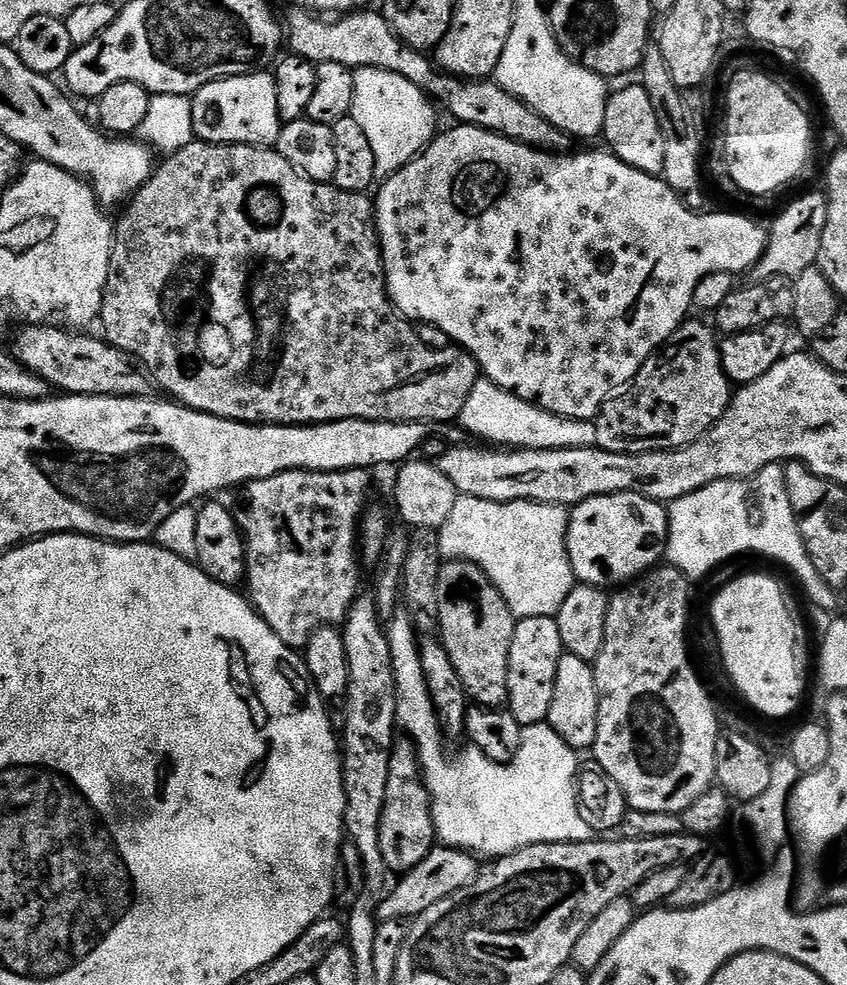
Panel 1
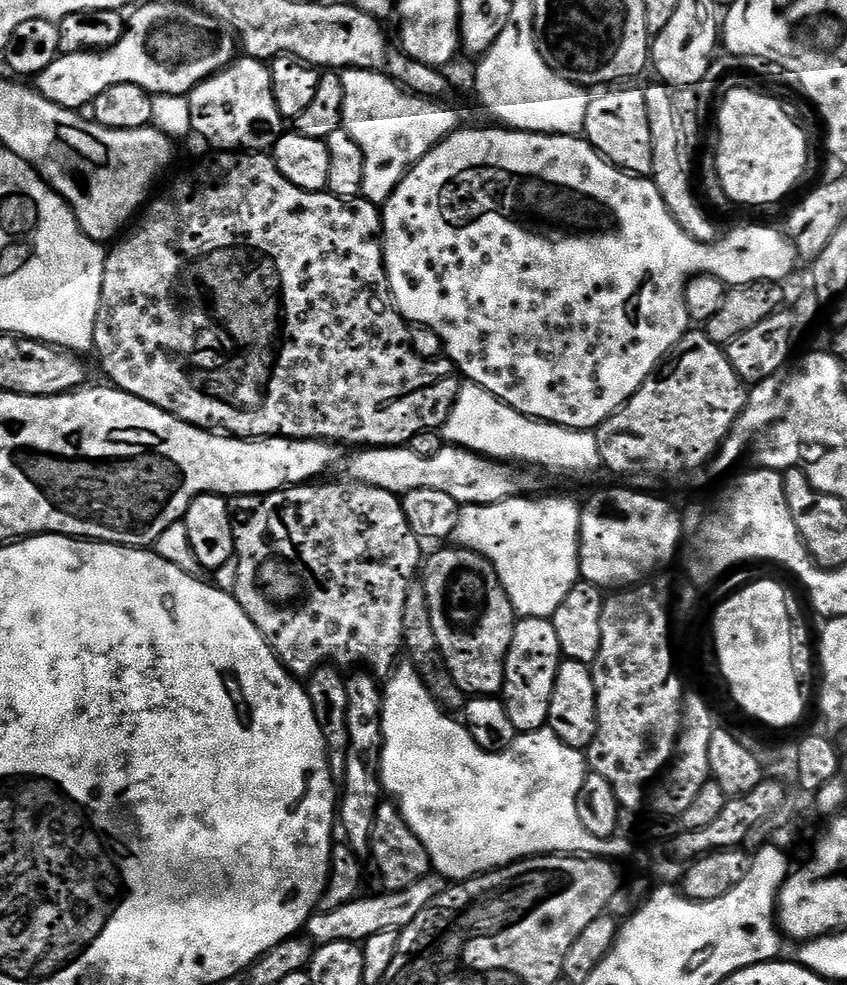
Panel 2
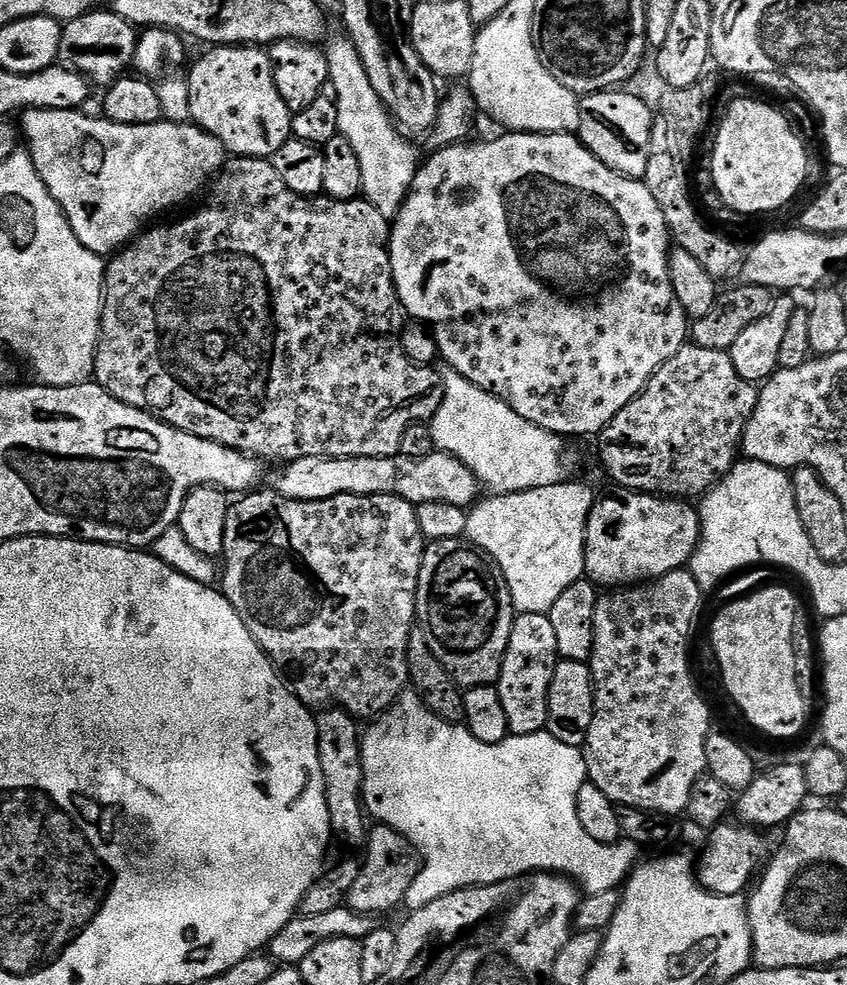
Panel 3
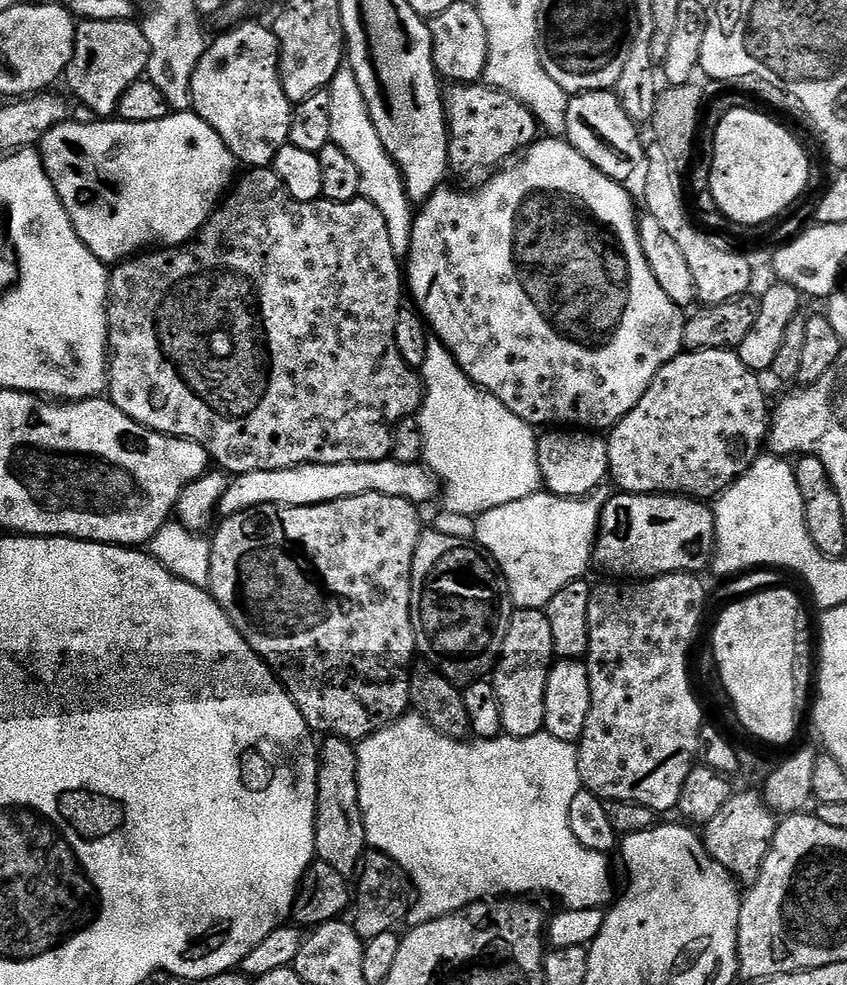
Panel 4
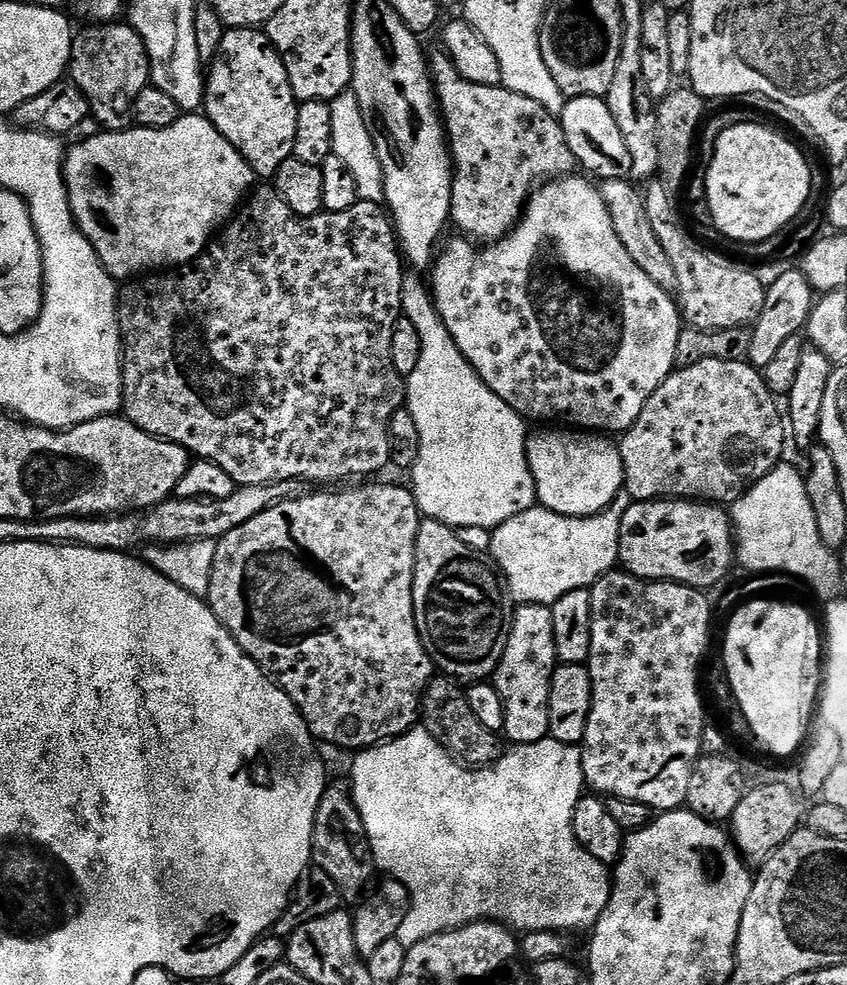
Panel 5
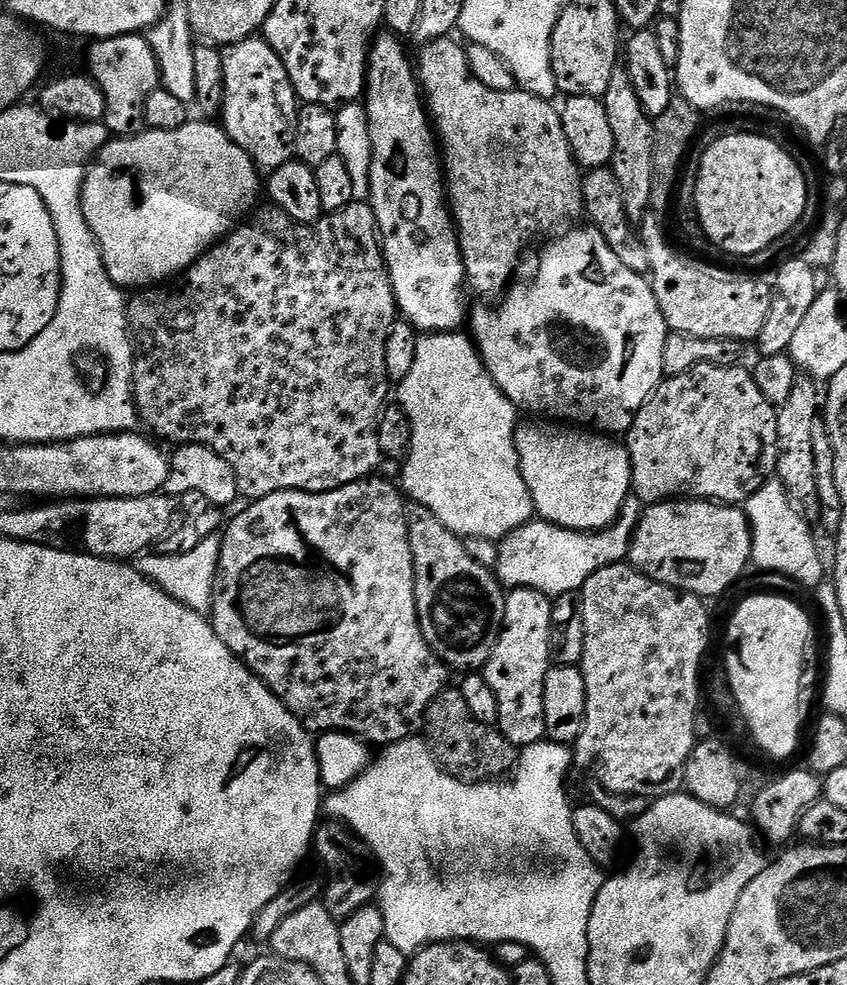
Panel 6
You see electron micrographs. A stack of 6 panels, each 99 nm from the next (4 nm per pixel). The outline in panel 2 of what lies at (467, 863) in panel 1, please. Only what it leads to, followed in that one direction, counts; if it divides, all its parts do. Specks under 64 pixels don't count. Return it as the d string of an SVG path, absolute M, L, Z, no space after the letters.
M429 874L414 882L414 886L406 886L406 890L384 890L381 891L381 896L360 894L345 904L336 904L334 910L317 910L308 919L307 939L313 945L319 946L330 942L363 942L374 938L374 934L382 934L382 930L400 932L406 926L410 926L410 922L414 922L414 918L418 918L418 914L422 914L422 910L426 910L445 887L445 881L441 877Z

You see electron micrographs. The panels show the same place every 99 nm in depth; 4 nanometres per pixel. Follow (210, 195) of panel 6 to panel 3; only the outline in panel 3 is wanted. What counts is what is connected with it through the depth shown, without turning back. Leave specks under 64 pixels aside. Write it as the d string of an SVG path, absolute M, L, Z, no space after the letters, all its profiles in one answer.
M41 108L27 109L19 120L23 139L28 139L26 151L32 157L46 190L50 190L64 211L64 217L70 222L78 242L102 258L111 257L135 240L145 231L151 216L158 215L160 211L168 212L186 203L191 196L199 197L205 185L226 163L226 153L218 138L203 132L191 122L122 126L106 119L84 117L80 110L67 112Z

